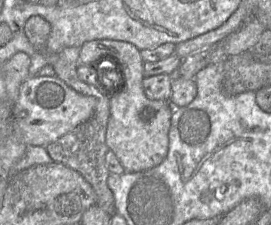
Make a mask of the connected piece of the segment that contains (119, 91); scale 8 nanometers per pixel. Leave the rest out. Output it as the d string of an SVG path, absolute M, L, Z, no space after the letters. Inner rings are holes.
M88 41L80 47L79 64L102 66L101 77L110 82L110 86L105 87L109 91L110 107L106 144L116 154L125 172L141 172L161 164L169 149L173 106L169 101L147 98L143 88L144 61L141 50L125 41ZM117 85L119 88L116 88Z

